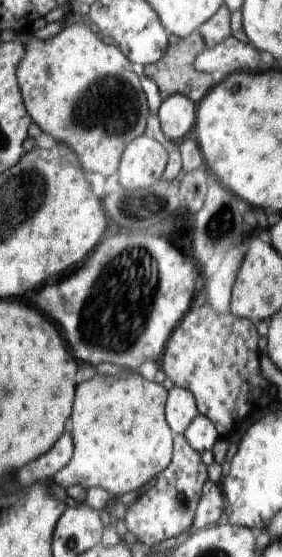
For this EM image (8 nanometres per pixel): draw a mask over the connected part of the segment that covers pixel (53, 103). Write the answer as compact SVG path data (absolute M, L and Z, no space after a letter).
M87 22L69 25L47 40L39 40L33 34L25 36L24 40L25 52L18 62L16 79L33 122L57 142L73 148L86 172L100 172L106 178L115 174L124 148L143 134L147 114L150 114L139 78L131 70L129 57L121 49L111 46L111 42L105 44L98 34L93 34Z

